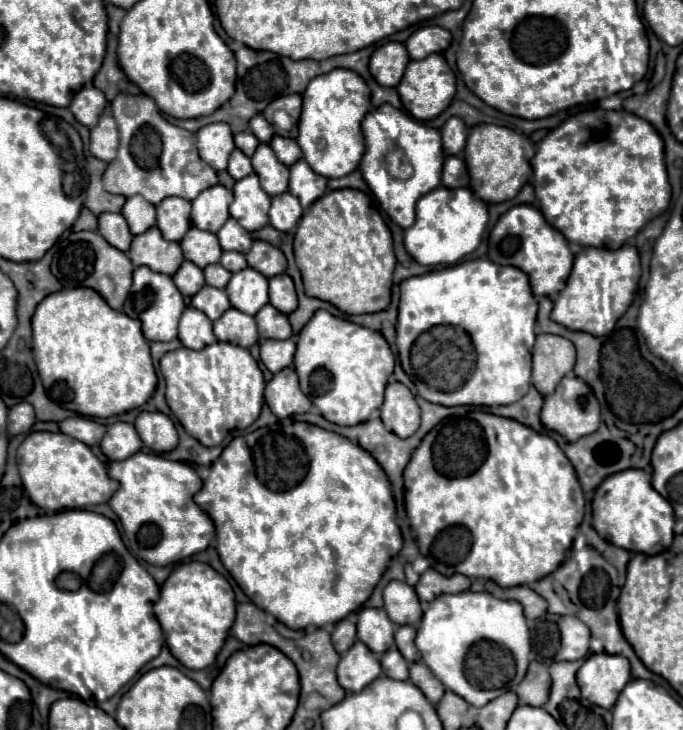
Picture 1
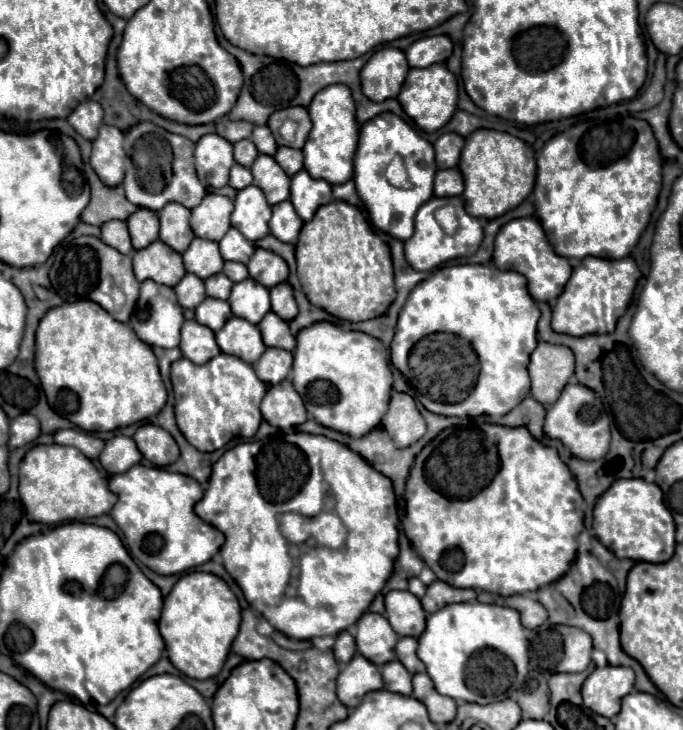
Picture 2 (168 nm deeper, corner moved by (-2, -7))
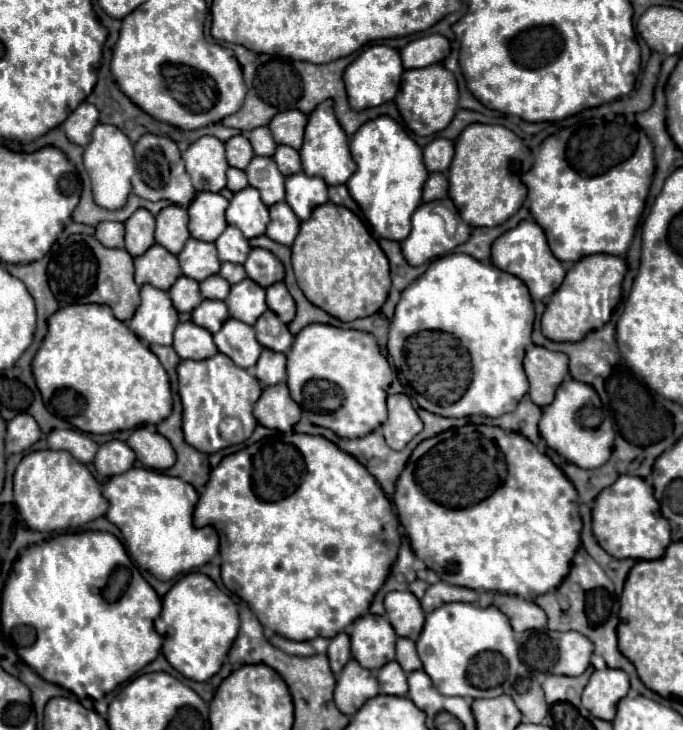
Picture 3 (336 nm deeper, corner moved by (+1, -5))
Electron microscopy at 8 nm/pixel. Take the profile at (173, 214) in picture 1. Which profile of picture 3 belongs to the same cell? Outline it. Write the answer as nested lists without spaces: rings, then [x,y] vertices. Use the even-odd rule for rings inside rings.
[[[169,204],[157,214],[157,228],[155,228],[155,242],[165,246],[171,254],[179,254],[189,240],[187,230],[187,208]]]

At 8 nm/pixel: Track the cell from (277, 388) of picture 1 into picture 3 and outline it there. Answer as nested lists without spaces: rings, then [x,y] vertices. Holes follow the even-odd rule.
[[[287,384],[267,386],[257,400],[253,414],[261,426],[289,432],[301,418],[301,408],[293,402]]]

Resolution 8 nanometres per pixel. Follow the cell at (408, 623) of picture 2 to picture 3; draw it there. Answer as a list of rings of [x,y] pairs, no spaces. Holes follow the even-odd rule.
[[[409,590],[389,592],[385,596],[385,610],[397,636],[417,640],[425,622],[425,614],[421,610],[419,600]]]

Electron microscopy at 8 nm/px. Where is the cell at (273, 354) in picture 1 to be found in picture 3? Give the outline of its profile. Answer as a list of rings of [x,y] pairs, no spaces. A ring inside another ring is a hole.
[[[263,348],[253,374],[259,378],[259,382],[263,382],[263,386],[273,386],[279,382],[287,380],[287,372],[285,372],[285,354]]]

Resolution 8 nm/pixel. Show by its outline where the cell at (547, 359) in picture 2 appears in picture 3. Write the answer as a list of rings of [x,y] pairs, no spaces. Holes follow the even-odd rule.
[[[531,344],[525,354],[525,372],[529,378],[529,396],[537,406],[553,402],[557,386],[567,374],[567,356],[563,352],[551,352],[543,346]]]

